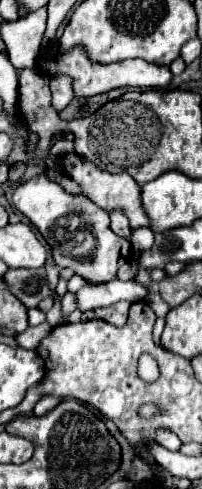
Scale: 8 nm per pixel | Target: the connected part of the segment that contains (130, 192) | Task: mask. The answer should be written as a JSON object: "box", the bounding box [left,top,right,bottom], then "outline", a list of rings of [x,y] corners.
{"box":[58,152,150,228],"outline":[[[76,152],[58,156],[58,160],[60,160],[62,170],[82,186],[84,194],[92,202],[96,202],[100,208],[104,208],[108,214],[116,212],[116,210],[122,210],[126,214],[126,218],[130,220],[130,228],[142,228],[142,226],[150,228],[150,218],[146,216],[146,212],[142,208],[142,200],[140,200],[140,186],[134,182],[132,176],[128,176],[128,174],[110,174],[110,172],[98,168],[96,164],[92,164],[90,160],[84,160]]]}

